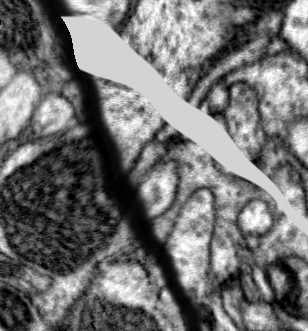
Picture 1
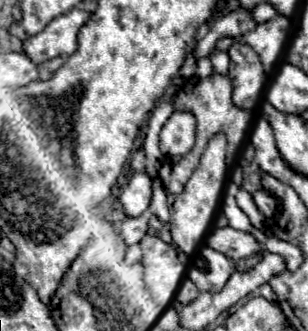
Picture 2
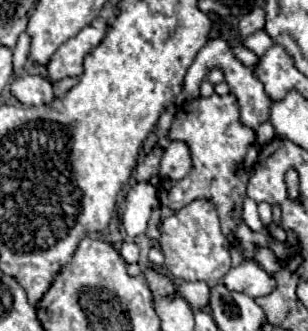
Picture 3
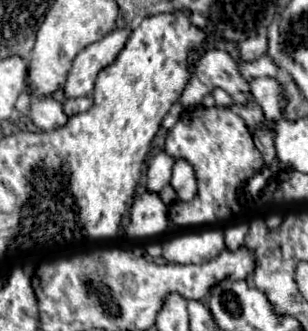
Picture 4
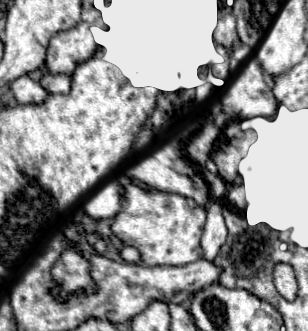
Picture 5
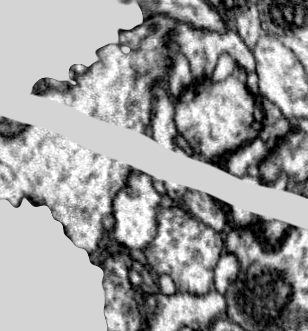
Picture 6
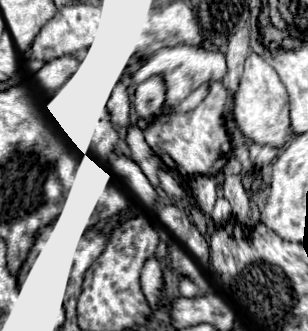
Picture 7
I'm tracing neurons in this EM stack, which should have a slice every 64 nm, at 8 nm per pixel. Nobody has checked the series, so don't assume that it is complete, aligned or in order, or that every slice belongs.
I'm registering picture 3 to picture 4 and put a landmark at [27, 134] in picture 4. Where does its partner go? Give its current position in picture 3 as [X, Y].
[18, 107]

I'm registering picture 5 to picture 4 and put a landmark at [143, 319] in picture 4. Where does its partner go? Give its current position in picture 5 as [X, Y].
[115, 316]

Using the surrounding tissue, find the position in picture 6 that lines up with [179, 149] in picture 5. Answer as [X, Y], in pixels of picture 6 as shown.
[227, 159]

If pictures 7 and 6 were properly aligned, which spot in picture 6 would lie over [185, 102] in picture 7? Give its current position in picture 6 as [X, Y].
[214, 73]

